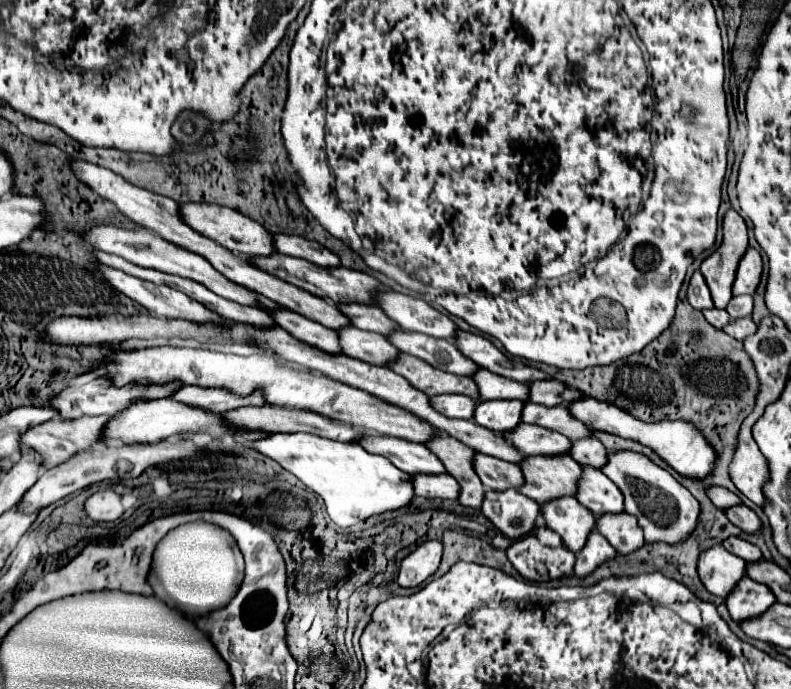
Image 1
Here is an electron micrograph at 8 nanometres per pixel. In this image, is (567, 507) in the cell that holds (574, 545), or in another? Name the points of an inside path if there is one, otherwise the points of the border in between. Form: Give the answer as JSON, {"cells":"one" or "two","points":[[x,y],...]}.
{"cells":"one","points":[[572,526]]}

